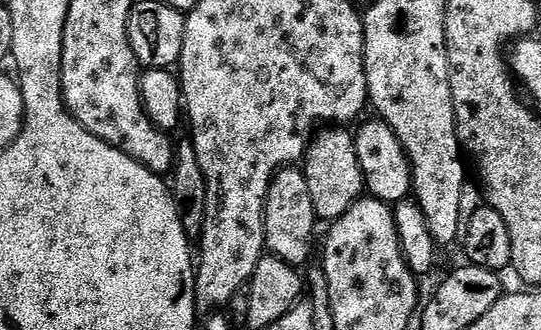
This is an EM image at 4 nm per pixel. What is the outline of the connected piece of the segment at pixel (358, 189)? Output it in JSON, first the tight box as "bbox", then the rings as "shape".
{"bbox":[304,125,364,221],"shape":[[[342,125],[327,126],[309,140],[306,149],[304,170],[308,181],[308,194],[312,196],[312,209],[319,220],[333,221],[340,218],[364,195],[364,176],[360,161],[356,157],[354,135],[346,131],[349,130]]]}

